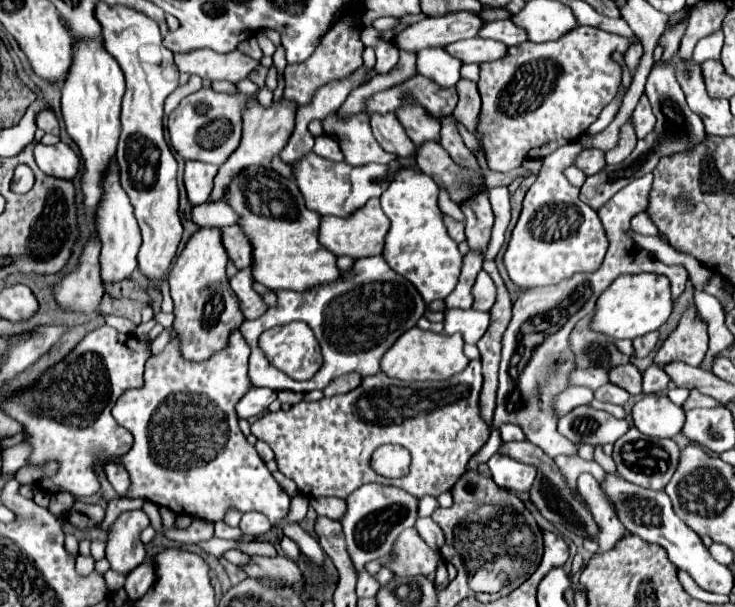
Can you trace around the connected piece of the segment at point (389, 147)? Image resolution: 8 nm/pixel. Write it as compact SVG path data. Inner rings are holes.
M372 113L370 117L372 123L372 131L376 141L390 153L398 155L398 157L408 157L414 155L416 145L412 145L412 141L408 141L408 135L404 133L404 127L400 125L400 121L396 119L394 113Z

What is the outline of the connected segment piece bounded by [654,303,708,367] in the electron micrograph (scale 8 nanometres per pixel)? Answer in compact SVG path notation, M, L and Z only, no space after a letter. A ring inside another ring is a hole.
M692 303L684 311L678 327L668 335L668 339L658 349L654 363L664 365L670 361L682 361L682 363L698 367L708 349L708 331L706 329L708 329L708 323L698 313L696 303Z

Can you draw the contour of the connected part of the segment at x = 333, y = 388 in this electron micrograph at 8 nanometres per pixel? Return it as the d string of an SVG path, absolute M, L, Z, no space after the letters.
M350 373L350 375L344 375L344 377L338 377L336 381L332 381L326 389L324 389L324 395L326 397L332 397L332 395L340 395L340 393L348 393L352 389L356 389L360 385L362 377L358 373Z

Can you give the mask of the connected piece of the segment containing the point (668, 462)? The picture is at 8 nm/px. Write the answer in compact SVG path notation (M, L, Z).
M630 427L628 433L624 433L614 443L612 459L618 467L618 473L622 479L652 489L652 491L664 491L668 481L672 479L678 461L680 461L680 447L672 439L658 439L658 437L644 437L636 427Z

